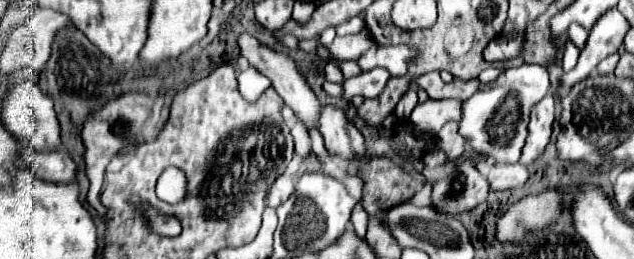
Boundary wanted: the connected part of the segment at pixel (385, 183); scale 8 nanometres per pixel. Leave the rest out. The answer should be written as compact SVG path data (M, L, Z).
M372 157L360 163L358 177L364 181L362 207L370 215L380 215L392 205L410 199L426 183L418 171L404 169L388 157Z

